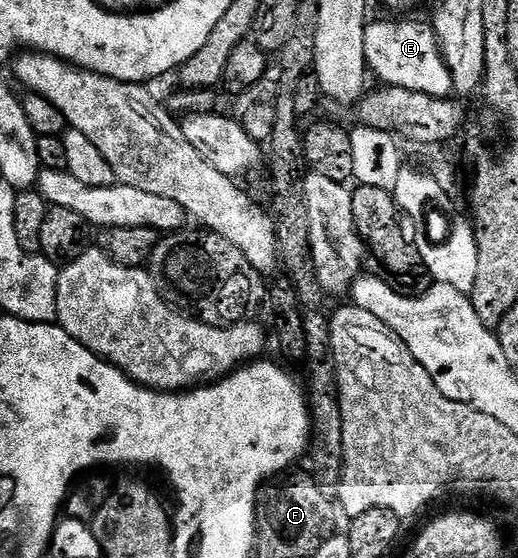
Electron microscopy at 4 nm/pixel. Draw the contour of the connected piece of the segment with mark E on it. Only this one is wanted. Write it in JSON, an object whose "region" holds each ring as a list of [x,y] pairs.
{"region":[[[374,21],[366,26],[364,35],[364,55],[371,74],[379,77],[382,85],[404,87],[408,91],[420,91],[433,97],[450,97],[454,84],[448,71],[442,50],[438,48],[438,37],[434,34],[433,24],[422,21]]]}

